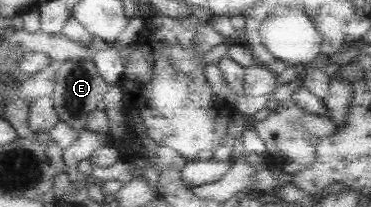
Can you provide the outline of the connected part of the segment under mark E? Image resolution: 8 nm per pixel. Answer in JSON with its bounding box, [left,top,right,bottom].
[51,57,107,132]

